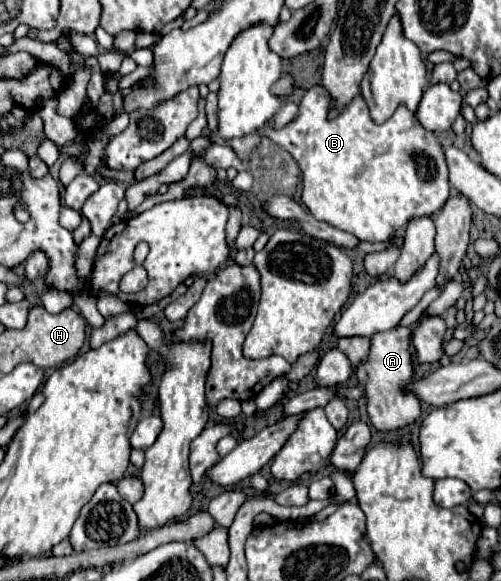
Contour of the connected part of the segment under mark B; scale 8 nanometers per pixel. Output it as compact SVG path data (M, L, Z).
M313 85L307 89L299 103L299 113L283 129L273 133L275 143L291 153L299 163L303 173L303 195L301 201L307 205L309 213L327 221L329 225L355 235L361 241L387 241L391 233L405 227L411 217L433 215L439 211L439 205L449 197L449 171L441 145L441 137L433 131L427 131L405 105L399 105L397 111L381 125L373 123L369 107L359 93L335 119L329 119L331 95L323 85Z

